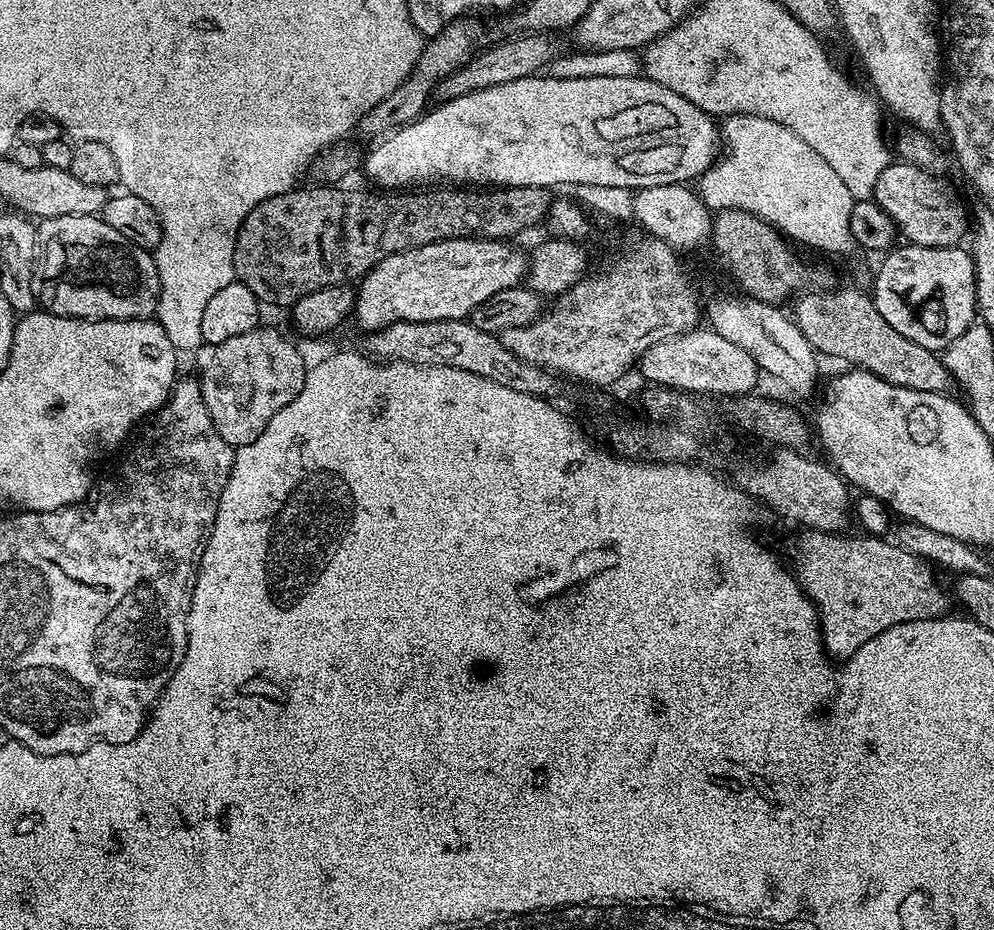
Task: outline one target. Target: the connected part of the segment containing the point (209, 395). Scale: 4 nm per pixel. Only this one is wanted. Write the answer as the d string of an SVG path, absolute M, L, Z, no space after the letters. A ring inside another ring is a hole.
M261 326L250 330L250 334L238 334L235 338L226 338L226 342L217 344L201 343L194 353L202 400L206 402L206 410L210 410L210 418L214 422L214 430L226 438L226 442L233 449L241 448L243 444L254 442L262 430L282 410L282 406L290 406L294 398L304 385L304 379L308 373L304 356L279 332L276 328Z

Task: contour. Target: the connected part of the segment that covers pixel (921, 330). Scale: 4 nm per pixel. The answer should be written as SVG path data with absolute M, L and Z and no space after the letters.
M908 244L900 248L896 246L883 257L880 269L874 272L874 283L870 295L878 306L878 314L903 334L910 342L918 342L918 346L926 346L926 350L939 353L949 348L960 335L977 319L975 296L975 266L972 254L963 247L927 248L917 244Z

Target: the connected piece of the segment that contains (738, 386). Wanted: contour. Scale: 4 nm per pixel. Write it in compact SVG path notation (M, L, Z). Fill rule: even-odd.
M695 328L672 339L655 343L641 356L638 370L654 386L677 388L693 394L716 394L721 398L749 395L760 377L755 358L711 328Z

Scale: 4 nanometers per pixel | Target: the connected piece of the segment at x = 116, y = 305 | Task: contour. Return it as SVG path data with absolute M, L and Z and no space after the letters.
M99 215L40 220L36 230L36 247L32 289L37 305L43 311L53 312L56 316L73 316L79 320L147 320L155 317L160 301L160 279L153 253L123 237Z

